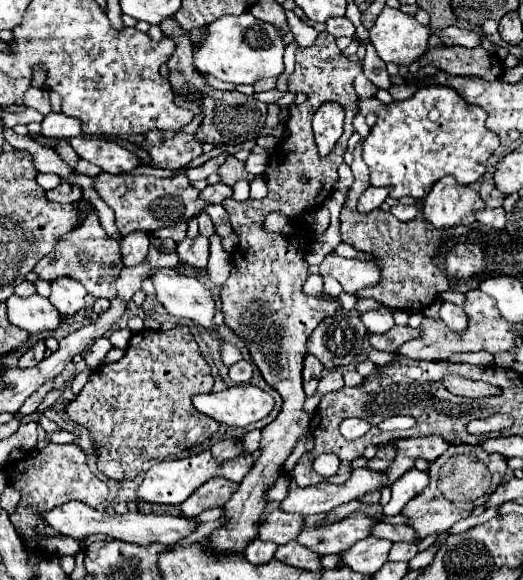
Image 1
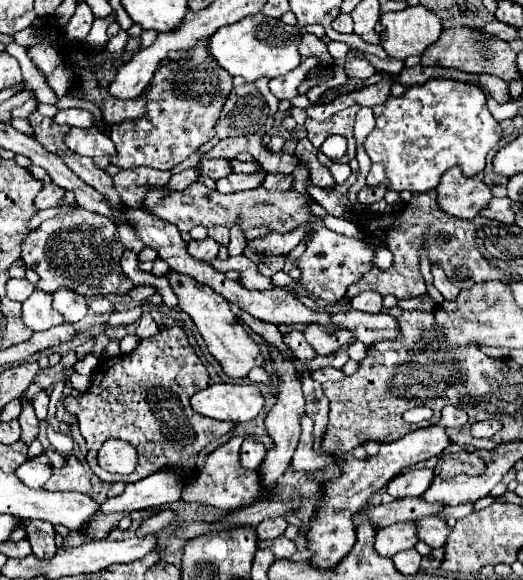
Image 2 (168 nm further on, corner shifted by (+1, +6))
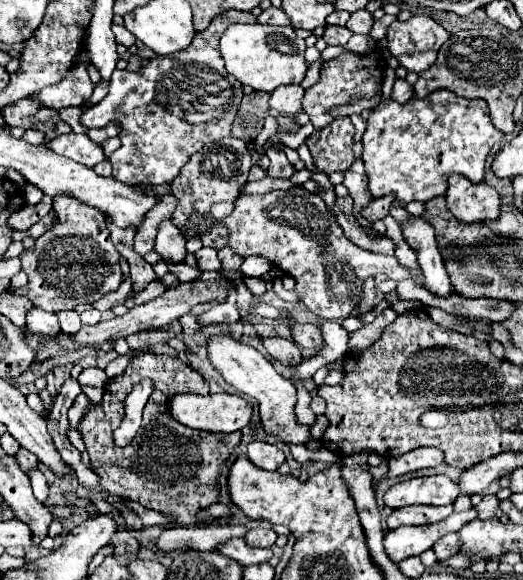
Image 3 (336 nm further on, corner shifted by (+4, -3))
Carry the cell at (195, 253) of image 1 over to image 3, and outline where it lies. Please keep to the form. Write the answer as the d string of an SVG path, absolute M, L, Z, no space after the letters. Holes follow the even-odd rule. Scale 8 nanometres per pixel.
M202 247L196 253L196 263L200 271L220 271L222 269L222 261L216 255L216 249L212 247Z

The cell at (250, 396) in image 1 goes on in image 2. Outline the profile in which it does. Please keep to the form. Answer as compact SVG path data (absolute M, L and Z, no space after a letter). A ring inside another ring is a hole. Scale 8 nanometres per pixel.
M211 384L191 396L191 408L207 418L247 422L261 412L263 396L255 384Z

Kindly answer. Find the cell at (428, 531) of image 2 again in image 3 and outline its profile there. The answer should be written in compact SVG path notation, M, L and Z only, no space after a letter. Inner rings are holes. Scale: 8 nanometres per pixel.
M456 533L444 535L442 539L438 539L438 541L434 543L432 551L436 553L438 561L442 561L442 559L448 559L448 557L456 555L456 553L458 553L458 535L456 535Z

